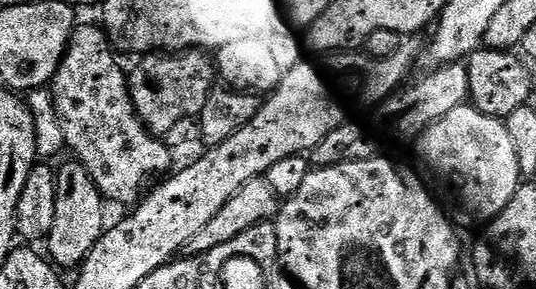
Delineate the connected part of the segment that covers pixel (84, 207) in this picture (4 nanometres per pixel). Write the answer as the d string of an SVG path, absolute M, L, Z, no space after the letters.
M72 159L69 162L69 165L56 169L54 220L46 238L47 245L49 244L46 253L53 266L61 270L72 268L72 271L76 271L84 264L94 243L101 237L106 220L104 221L103 197L97 191L90 175L79 161Z

